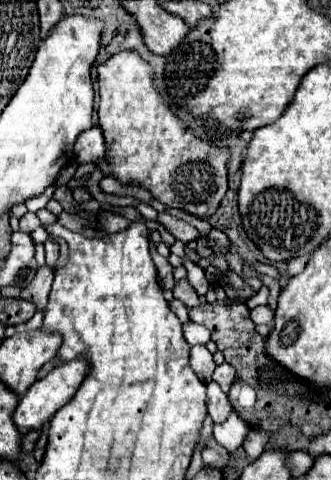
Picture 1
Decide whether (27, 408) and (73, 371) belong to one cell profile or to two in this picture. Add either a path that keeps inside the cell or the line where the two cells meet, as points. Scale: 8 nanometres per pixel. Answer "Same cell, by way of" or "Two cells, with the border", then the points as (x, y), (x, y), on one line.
Same cell, by way of (27, 405), (57, 372)

